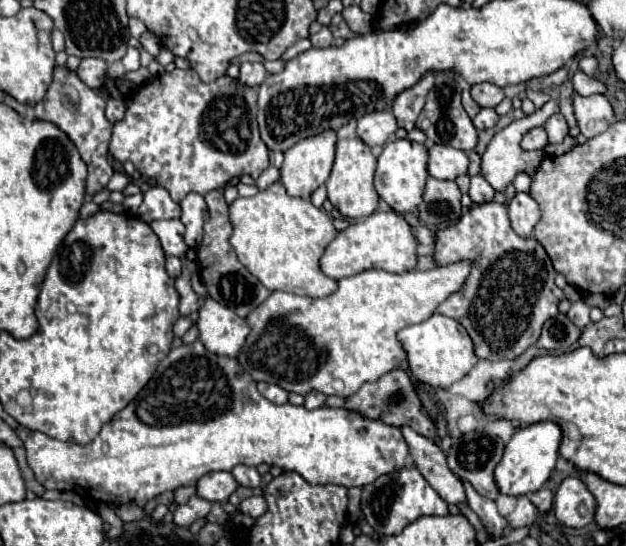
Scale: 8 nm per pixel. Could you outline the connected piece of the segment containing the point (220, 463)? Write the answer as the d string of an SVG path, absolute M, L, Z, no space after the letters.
M195 341L191 345L181 345L177 349L171 349L169 355L159 363L155 375L151 377L151 381L147 383L147 389L141 391L137 395L137 399L133 399L123 411L119 411L115 417L115 421L109 421L103 425L101 433L103 433L103 447L101 447L101 437L97 437L95 441L91 441L89 445L77 445L73 441L59 441L59 439L53 439L41 431L33 431L33 429L27 429L27 427L17 427L17 433L21 435L23 439L23 445L27 449L27 463L29 467L33 469L37 481L45 487L45 489L57 489L57 491L69 491L73 487L75 493L83 495L87 493L89 489L89 497L91 499L99 499L105 503L113 503L115 507L123 505L123 503L129 503L129 501L135 501L139 507L143 507L147 501L155 499L157 495L165 493L165 491L175 491L177 487L181 485L195 485L205 473L211 473L211 471L231 471L233 467L237 465L249 465L249 467L257 467L259 463L267 463L267 465L277 465L285 471L297 471L305 481L309 481L311 485L325 485L325 483L333 483L333 485L343 485L343 487L365 487L369 483L373 483L379 475L385 475L385 473L393 473L393 471L399 471L407 465L407 457L409 457L409 447L401 435L401 431L397 427L389 427L381 421L373 421L373 419L365 419L353 411L345 411L343 407L339 409L329 409L329 407L319 407L319 409L305 409L305 407L295 407L291 403L285 403L285 405L273 405L269 403L259 391L257 391L257 383L253 381L253 377L239 365L237 359L225 359L225 357L219 357L219 355L213 355L209 353L201 341Z

